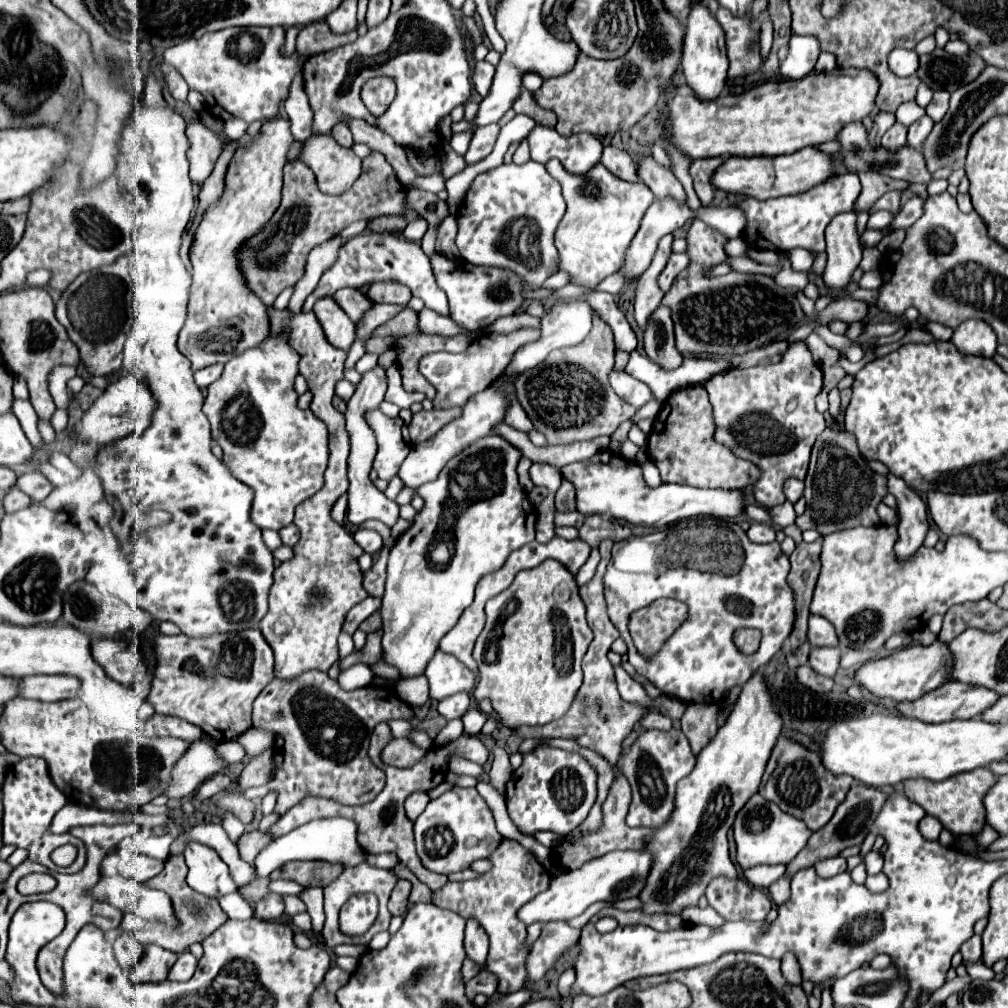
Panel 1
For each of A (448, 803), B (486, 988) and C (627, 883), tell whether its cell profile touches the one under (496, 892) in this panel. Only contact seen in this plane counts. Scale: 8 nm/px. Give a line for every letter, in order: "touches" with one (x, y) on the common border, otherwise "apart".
A: touches (494, 848)
B: touches (495, 975)
C: touches (529, 900)

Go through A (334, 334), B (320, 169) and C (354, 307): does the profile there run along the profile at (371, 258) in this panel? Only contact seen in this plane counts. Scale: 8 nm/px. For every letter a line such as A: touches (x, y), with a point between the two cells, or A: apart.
A: touches (319, 299)
B: apart
C: touches (344, 287)

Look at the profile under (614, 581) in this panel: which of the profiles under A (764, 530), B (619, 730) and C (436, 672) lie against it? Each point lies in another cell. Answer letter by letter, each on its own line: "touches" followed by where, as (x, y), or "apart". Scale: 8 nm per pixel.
A: touches (757, 542)
B: touches (604, 595)
C: apart

